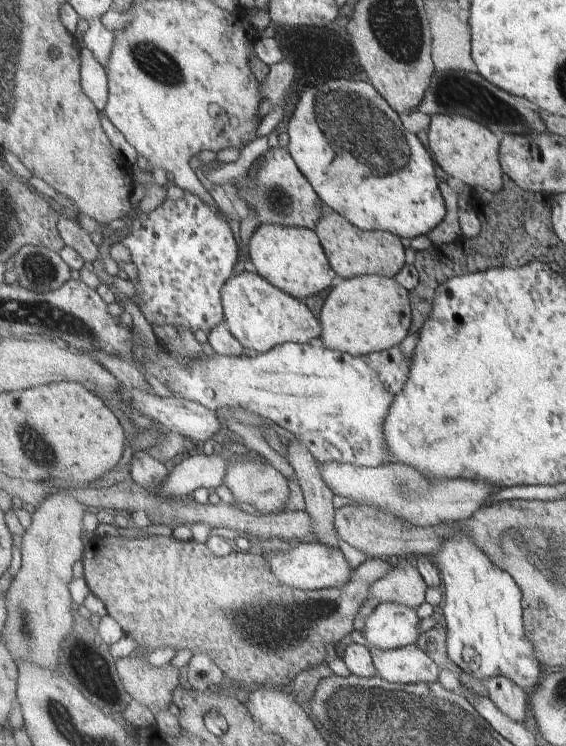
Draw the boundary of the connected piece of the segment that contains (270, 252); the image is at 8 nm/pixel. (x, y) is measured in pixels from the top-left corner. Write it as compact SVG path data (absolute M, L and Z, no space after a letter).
M258 226L249 242L249 255L258 273L277 288L302 301L338 281L338 274L324 252L320 236L307 227Z

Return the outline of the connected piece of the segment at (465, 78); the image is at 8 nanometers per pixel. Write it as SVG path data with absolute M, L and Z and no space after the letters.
M447 69L436 71L430 89L419 108L429 117L436 114L462 114L473 117L481 124L489 127L497 136L507 133L549 133L543 119L534 104L522 103L515 95L489 82L481 73Z

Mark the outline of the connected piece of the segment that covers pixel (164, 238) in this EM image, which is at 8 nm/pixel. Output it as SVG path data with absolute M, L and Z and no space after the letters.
M185 191L182 199L165 201L151 213L137 213L129 227L130 234L121 241L132 252L132 262L138 270L136 280L131 282L137 289L136 296L143 301L139 308L145 319L155 325L174 325L178 329L184 326L193 333L202 330L206 334L225 323L222 291L237 269L235 263L240 255L227 220L219 218L201 198Z

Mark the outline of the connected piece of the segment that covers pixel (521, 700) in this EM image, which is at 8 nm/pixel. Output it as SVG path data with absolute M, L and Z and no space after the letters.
M497 675L491 677L486 682L486 686L488 695L502 711L505 711L505 714L525 723L530 696L515 681L503 675Z

